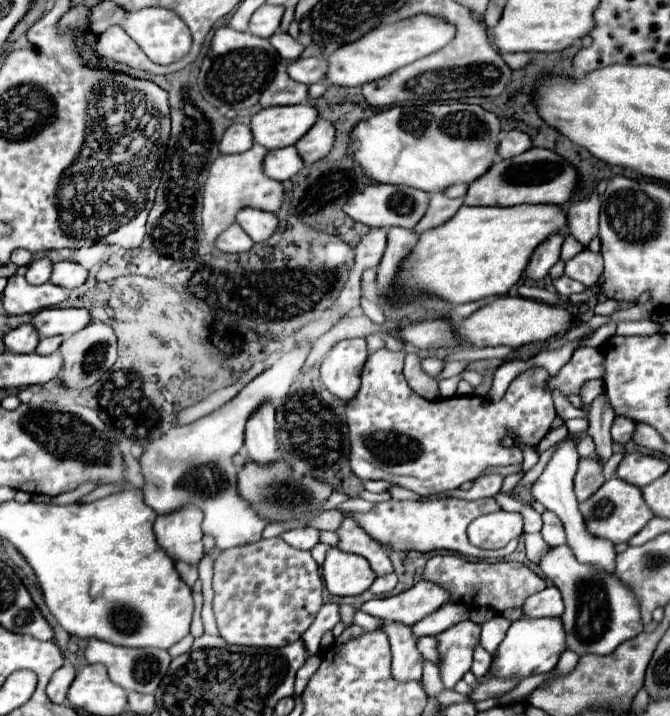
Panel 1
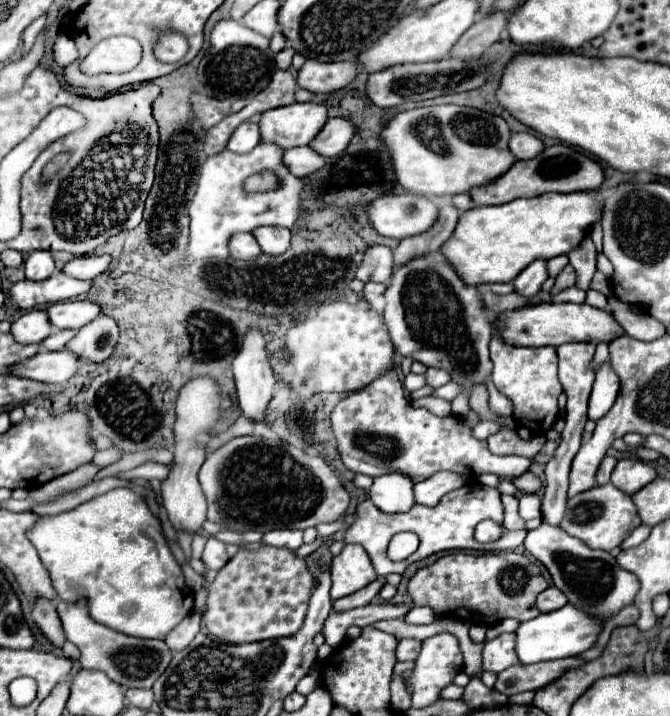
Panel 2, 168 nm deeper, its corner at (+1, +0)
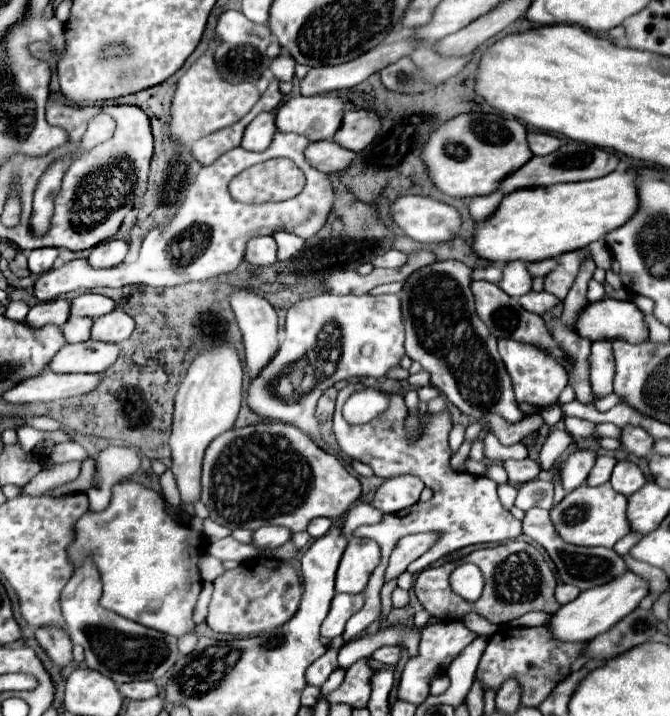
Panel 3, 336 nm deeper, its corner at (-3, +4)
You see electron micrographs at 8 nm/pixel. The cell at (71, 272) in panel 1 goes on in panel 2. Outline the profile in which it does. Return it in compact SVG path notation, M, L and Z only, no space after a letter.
M84 255L84 257L76 257L70 263L66 263L64 273L70 277L76 277L76 279L94 279L94 277L106 273L110 263L112 263L110 255L102 255L102 257Z

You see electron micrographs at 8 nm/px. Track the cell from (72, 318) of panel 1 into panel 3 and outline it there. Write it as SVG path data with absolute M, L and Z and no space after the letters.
M84 293L70 299L70 315L78 315L78 317L94 319L94 317L110 313L112 309L114 309L114 301L96 293Z

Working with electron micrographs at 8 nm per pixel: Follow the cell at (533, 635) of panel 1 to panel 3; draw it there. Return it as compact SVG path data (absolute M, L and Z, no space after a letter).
M630 571L626 573L626 577L618 577L618 581L612 581L610 585L582 591L574 601L562 605L556 613L552 613L546 627L550 627L552 637L556 641L570 641L570 643L586 641L588 643L600 633L606 633L622 617L632 613L646 593L648 593L648 583Z

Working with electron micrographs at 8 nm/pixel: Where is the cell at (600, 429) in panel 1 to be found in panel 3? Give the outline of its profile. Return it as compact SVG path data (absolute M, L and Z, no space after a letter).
M596 341L592 343L592 357L590 357L590 383L596 399L602 399L612 393L614 385L614 353L610 341Z

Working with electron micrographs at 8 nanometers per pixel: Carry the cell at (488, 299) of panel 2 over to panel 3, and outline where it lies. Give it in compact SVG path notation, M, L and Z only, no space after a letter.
M530 291L530 293L522 295L522 297L518 299L518 303L520 303L526 311L530 311L530 313L544 315L546 311L550 311L550 309L558 303L558 299L556 299L554 295L550 295L550 293L546 293L546 291L542 291L542 293Z

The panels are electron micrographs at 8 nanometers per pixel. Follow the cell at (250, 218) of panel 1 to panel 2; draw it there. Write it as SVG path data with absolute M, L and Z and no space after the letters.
M258 227L252 231L266 255L282 255L290 247L292 233L284 227Z

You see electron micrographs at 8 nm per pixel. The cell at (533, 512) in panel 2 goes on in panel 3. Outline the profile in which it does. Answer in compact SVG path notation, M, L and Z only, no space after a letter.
M534 479L530 483L524 483L518 487L518 497L516 497L516 505L518 509L552 509L552 497L554 497L554 487L552 481L540 481Z

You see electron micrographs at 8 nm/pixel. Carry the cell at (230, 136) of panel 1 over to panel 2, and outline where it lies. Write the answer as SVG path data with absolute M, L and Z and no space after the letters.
M246 121L242 123L234 135L228 141L228 149L234 153L248 153L252 151L256 145L260 143L260 131L258 131L258 123L254 121Z

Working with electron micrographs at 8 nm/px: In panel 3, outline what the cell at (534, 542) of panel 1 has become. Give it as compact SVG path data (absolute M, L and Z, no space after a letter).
M500 485L498 487L498 497L500 497L500 503L504 505L504 509L512 509L512 505L514 505L514 499L516 499L516 495L518 495L518 489L514 487L514 485Z

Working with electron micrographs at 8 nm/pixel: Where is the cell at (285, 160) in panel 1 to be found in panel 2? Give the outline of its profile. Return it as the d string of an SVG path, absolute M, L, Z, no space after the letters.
M302 147L302 149L288 149L284 153L284 165L290 169L290 173L298 177L306 177L324 165L324 157L318 155L312 147Z

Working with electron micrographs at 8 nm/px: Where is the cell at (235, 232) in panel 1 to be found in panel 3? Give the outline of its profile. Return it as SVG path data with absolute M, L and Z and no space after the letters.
M254 237L246 245L244 259L252 265L272 265L276 259L276 243L272 237Z

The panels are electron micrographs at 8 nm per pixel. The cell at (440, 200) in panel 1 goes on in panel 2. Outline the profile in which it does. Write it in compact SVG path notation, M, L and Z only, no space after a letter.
M452 205L442 207L436 225L430 231L400 241L400 245L394 249L394 269L398 269L398 265L404 265L406 261L412 261L414 257L438 251L454 233L456 223L458 223L458 209Z

